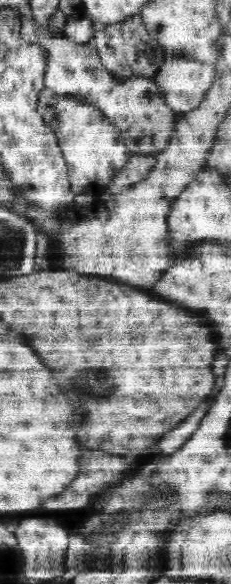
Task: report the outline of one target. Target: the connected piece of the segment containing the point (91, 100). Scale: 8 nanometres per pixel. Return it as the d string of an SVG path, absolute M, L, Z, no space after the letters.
M33 18L33 26L36 43L42 47L46 57L45 86L58 95L73 95L79 101L98 106L104 116L117 126L128 150L133 154L157 154L166 146L178 113L167 105L153 77L134 74L120 78L105 67L92 42L76 42L63 34L56 36L42 26L37 18Z

